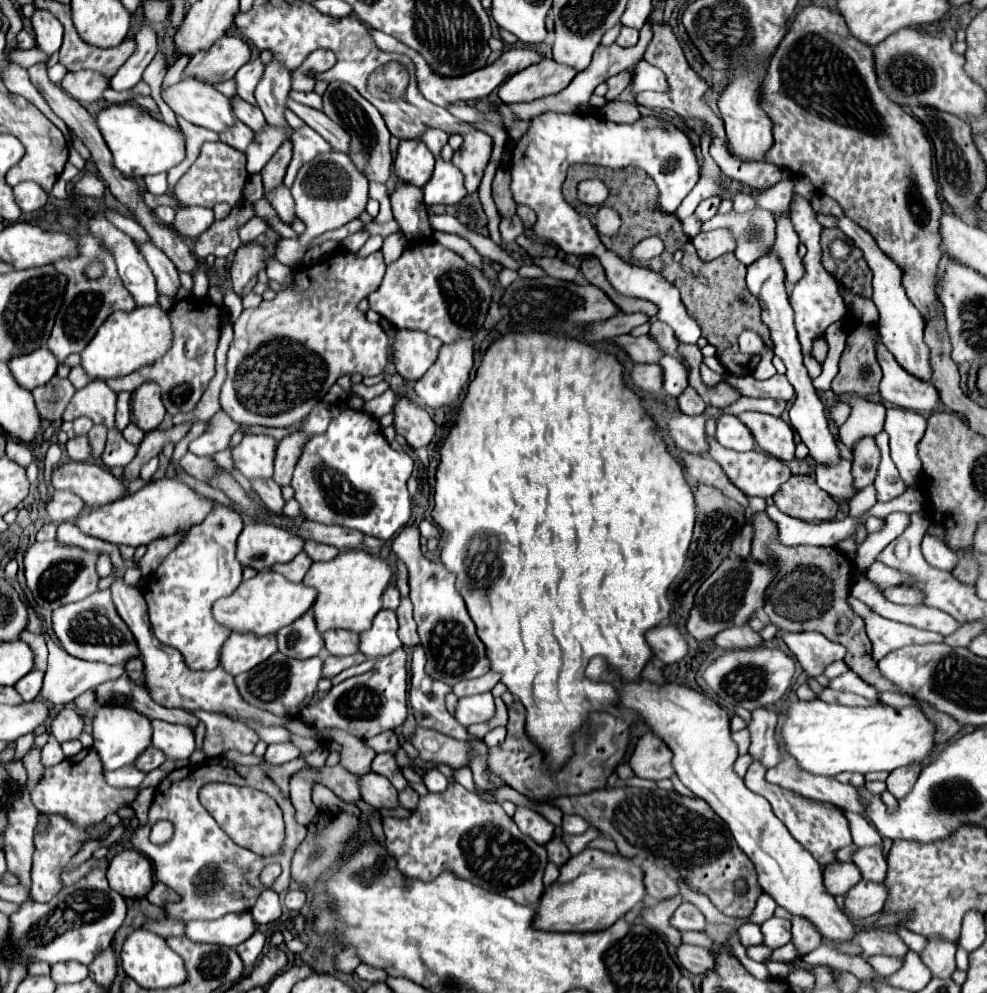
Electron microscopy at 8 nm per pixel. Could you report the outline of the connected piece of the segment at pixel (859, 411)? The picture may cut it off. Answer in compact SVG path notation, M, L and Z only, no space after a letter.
M839 393L837 399L851 405L851 417L847 419L845 425L839 427L839 439L847 447L851 447L859 437L865 437L865 435L873 437L879 431L883 431L883 423L885 423L883 403L861 399L855 393Z

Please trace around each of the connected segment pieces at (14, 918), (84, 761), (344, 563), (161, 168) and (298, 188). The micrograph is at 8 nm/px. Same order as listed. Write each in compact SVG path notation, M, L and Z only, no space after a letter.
M93 871L81 881L63 887L49 903L23 903L21 909L11 915L9 941L17 959L29 957L33 963L47 961L51 965L59 961L89 965L93 957L111 943L125 915L127 903L109 887L105 871Z
M83 749L71 759L63 759L55 767L47 767L43 779L31 789L31 801L41 813L61 813L77 825L99 823L109 813L117 813L119 807L129 807L139 789L115 789L105 781L103 763L95 749Z
M365 551L339 553L333 561L313 563L307 575L303 577L303 583L307 587L317 589L317 601L313 603L311 611L319 633L331 629L347 629L355 633L367 631L371 627L373 617L381 611L381 593L389 585L389 579L389 563L379 557L371 557Z
M135 103L111 105L97 115L99 129L113 153L115 167L125 177L145 177L151 173L167 173L171 167L185 159L185 133L165 121L153 117L149 111Z
M331 151L299 169L297 179L291 187L291 195L295 199L297 217L305 223L307 229L297 242L286 239L278 241L275 246L275 257L284 265L299 267L305 255L305 247L313 237L331 229L339 229L349 221L357 219L365 211L365 205L369 201L369 181L361 171L357 171L353 161L345 153Z

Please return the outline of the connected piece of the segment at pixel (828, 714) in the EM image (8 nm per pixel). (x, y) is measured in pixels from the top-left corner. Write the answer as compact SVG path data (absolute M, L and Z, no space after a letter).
M821 699L797 701L787 711L783 741L787 751L799 761L799 767L835 777L843 771L871 773L923 763L935 747L935 727L919 707L891 707L877 703L871 707L845 707Z

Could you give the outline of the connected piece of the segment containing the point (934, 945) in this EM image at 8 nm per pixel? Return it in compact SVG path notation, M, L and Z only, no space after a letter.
M929 937L921 951L921 961L931 969L933 977L951 977L955 969L955 943L941 937Z

